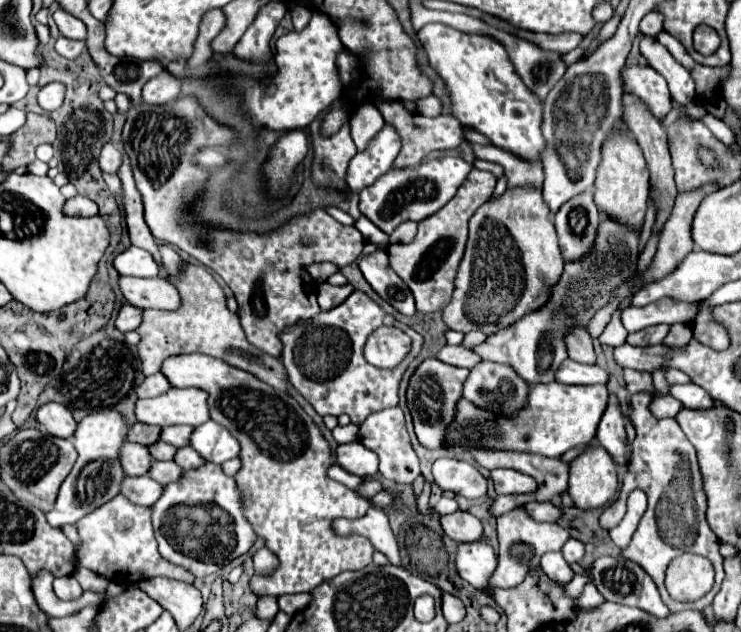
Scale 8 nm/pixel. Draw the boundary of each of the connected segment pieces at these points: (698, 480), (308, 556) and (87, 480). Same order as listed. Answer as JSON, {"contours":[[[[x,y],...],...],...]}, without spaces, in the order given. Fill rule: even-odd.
{"contours":[[[[634,393],[630,399],[632,405],[632,423],[636,427],[636,439],[632,441],[632,455],[630,463],[622,481],[622,489],[618,499],[608,505],[602,515],[600,523],[620,523],[622,515],[626,513],[626,499],[634,489],[642,489],[648,495],[648,509],[644,511],[638,529],[634,531],[632,543],[628,549],[622,551],[626,559],[632,559],[638,565],[644,565],[644,571],[652,577],[656,583],[662,601],[668,605],[670,611],[684,611],[684,609],[694,609],[694,611],[704,611],[706,605],[712,603],[714,595],[720,591],[720,583],[724,579],[724,569],[722,569],[722,555],[720,555],[720,541],[712,533],[712,529],[706,523],[706,495],[702,489],[702,475],[698,469],[696,453],[692,443],[686,439],[684,431],[674,419],[656,419],[652,411],[648,411],[648,405],[652,403],[650,393]],[[684,551],[702,555],[712,561],[714,571],[716,571],[716,581],[714,587],[700,599],[690,601],[690,603],[680,603],[674,601],[664,587],[664,573],[668,563],[682,555]]],[[[200,353],[168,357],[168,359],[164,361],[164,365],[162,365],[162,373],[168,377],[168,381],[172,383],[172,387],[198,387],[198,389],[208,391],[208,393],[210,393],[208,403],[210,403],[210,415],[212,415],[212,419],[218,421],[220,425],[224,425],[224,427],[240,441],[240,445],[242,445],[242,451],[240,451],[242,469],[238,471],[236,481],[238,481],[238,487],[244,491],[244,511],[246,511],[246,517],[248,517],[248,521],[252,523],[254,531],[258,533],[258,537],[262,537],[262,539],[266,541],[266,547],[268,547],[270,551],[274,551],[274,553],[278,555],[278,559],[280,559],[280,567],[276,569],[276,573],[274,573],[272,577],[258,577],[258,575],[252,577],[252,583],[250,583],[250,585],[252,585],[252,591],[254,591],[254,593],[258,593],[260,597],[262,597],[262,595],[276,595],[276,597],[278,597],[278,595],[284,595],[284,593],[312,591],[316,585],[320,585],[320,583],[324,583],[324,581],[328,581],[328,579],[334,579],[334,577],[340,575],[342,571],[364,569],[364,567],[368,567],[368,565],[372,563],[372,553],[374,553],[374,549],[372,549],[372,543],[370,543],[366,537],[362,537],[362,535],[338,535],[338,533],[332,529],[332,521],[334,521],[334,519],[338,519],[338,517],[344,517],[344,519],[358,519],[358,517],[362,517],[362,515],[368,511],[370,503],[368,503],[366,499],[362,499],[356,491],[352,491],[352,489],[348,489],[346,485],[342,485],[342,483],[338,483],[338,481],[334,481],[334,479],[328,477],[328,469],[330,469],[332,463],[334,463],[334,461],[332,461],[330,445],[328,445],[328,441],[322,437],[322,433],[320,433],[320,429],[316,427],[316,423],[314,423],[314,421],[310,419],[310,415],[298,405],[298,401],[296,401],[294,397],[290,397],[290,395],[284,393],[284,391],[278,391],[278,389],[266,385],[264,381],[260,381],[260,379],[254,377],[252,373],[246,373],[246,371],[242,371],[242,369],[236,369],[236,367],[224,363],[224,361],[218,361],[218,359],[214,359],[214,357],[200,355]]],[[[114,409],[90,413],[78,423],[78,429],[74,435],[78,461],[70,471],[70,475],[66,477],[66,481],[62,483],[54,509],[46,513],[46,519],[52,527],[60,527],[66,523],[74,525],[92,509],[98,509],[100,505],[104,505],[106,501],[114,499],[120,493],[120,485],[126,477],[120,465],[120,445],[124,445],[126,433],[128,433],[128,425],[124,423],[124,417]]]]}

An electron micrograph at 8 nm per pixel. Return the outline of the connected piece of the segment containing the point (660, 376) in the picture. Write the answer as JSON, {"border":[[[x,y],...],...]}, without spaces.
{"border":[[[656,369],[656,371],[652,371],[652,379],[654,379],[654,385],[656,385],[656,389],[658,389],[658,397],[664,397],[664,395],[668,395],[668,381],[666,381],[666,369]]]}

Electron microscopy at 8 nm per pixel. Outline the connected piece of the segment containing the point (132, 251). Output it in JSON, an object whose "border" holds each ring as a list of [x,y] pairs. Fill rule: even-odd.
{"border":[[[130,247],[122,255],[114,259],[114,267],[118,269],[120,275],[132,275],[132,277],[158,277],[160,275],[160,265],[156,259],[140,249],[140,247]]]}

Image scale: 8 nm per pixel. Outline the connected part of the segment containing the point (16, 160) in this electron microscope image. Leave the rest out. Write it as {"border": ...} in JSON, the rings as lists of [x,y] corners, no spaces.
{"border":[[[28,113],[28,121],[22,127],[18,135],[14,135],[14,143],[10,145],[10,151],[6,153],[2,167],[6,173],[30,165],[34,161],[34,151],[40,143],[54,143],[56,141],[56,125],[48,115],[36,115]]]}

